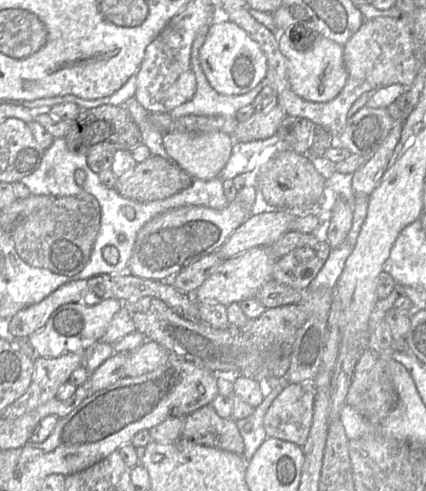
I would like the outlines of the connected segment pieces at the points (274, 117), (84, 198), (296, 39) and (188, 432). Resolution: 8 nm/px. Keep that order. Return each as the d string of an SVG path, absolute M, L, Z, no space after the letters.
M276 103L265 111L255 112L244 121L240 121L230 135L235 142L249 142L269 138L277 134L286 113Z
M91 194L56 198L50 205L21 219L11 235L15 250L28 265L55 274L74 276L89 262L102 221L102 208Z
M301 24L278 33L278 46L286 58L292 91L310 102L328 102L344 87L348 73L343 60L343 46L321 35L311 39L310 31Z
M211 405L184 417L182 436L197 444L242 455L244 441L233 418L221 418Z

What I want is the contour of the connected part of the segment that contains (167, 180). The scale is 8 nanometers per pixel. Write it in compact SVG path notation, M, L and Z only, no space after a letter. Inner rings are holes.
M151 155L129 173L118 178L116 190L124 197L138 202L162 200L188 187L193 177L178 165Z

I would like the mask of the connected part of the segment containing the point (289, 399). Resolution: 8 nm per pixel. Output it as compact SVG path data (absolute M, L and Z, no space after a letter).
M304 381L288 385L274 399L264 416L263 423L267 437L292 442L302 448L308 438L312 425L314 397L314 381Z

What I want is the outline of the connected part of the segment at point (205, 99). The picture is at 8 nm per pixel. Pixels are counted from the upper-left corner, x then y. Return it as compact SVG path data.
M205 25L199 29L191 47L190 63L196 79L196 91L189 101L169 112L174 118L186 115L235 116L239 108L252 104L257 94L267 85L264 79L255 88L242 95L223 95L211 87L199 61L199 50L205 41L209 26Z

